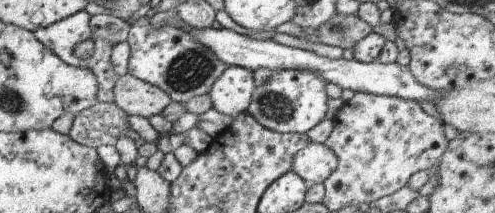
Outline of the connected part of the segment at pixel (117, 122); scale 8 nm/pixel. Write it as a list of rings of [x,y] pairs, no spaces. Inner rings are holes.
[[[96,102],[93,107],[76,114],[73,127],[71,127],[68,135],[72,141],[79,143],[79,145],[88,146],[95,150],[101,145],[115,145],[121,137],[129,137],[129,139],[138,143],[141,137],[131,129],[127,117],[129,115],[122,111],[114,102]]]

